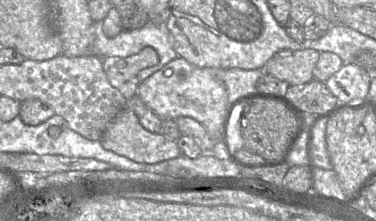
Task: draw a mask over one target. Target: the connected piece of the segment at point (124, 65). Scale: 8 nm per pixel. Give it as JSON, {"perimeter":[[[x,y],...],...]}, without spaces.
{"perimeter":[[[144,47],[139,53],[126,57],[102,58],[102,65],[107,80],[126,100],[136,95],[139,85],[138,73],[158,63],[158,54],[152,47]]]}

